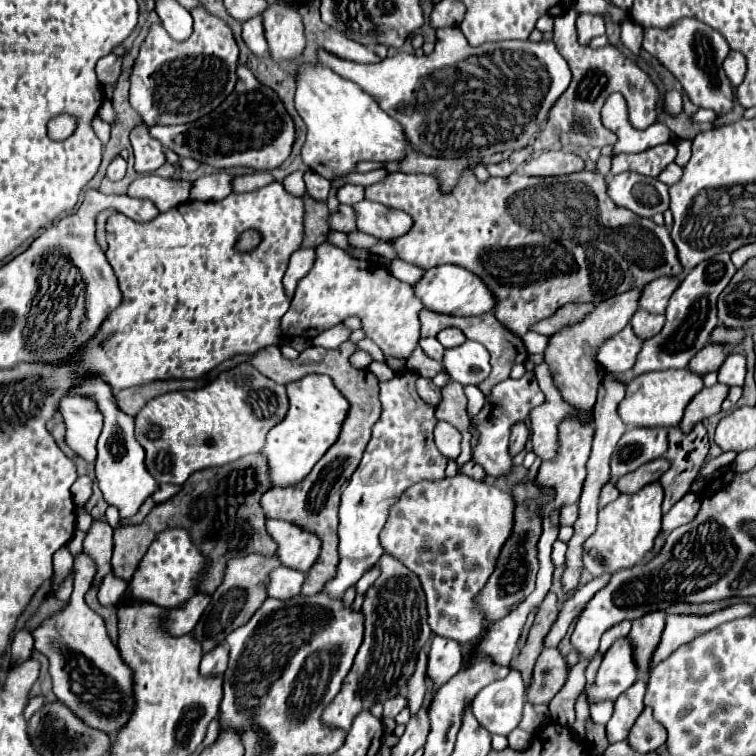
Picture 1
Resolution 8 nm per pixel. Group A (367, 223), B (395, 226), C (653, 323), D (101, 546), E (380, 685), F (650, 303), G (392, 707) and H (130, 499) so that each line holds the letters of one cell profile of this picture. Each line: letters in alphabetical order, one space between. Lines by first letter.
A B
C
D
E
F
G
H

